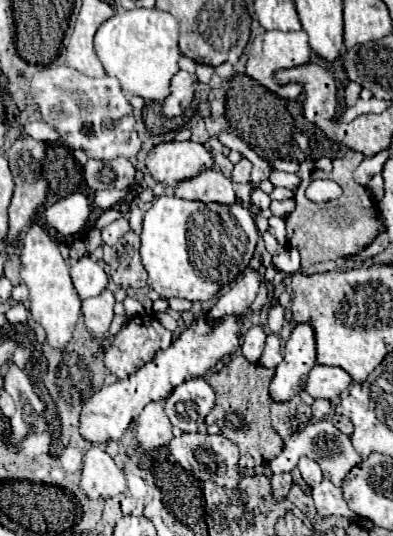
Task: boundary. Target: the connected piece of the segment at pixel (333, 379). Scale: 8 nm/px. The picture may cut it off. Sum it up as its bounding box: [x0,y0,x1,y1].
[306,365,352,399]

